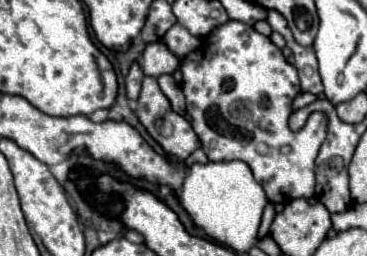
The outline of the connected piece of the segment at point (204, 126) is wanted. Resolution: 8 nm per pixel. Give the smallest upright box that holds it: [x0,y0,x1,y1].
[181,21,327,203]

